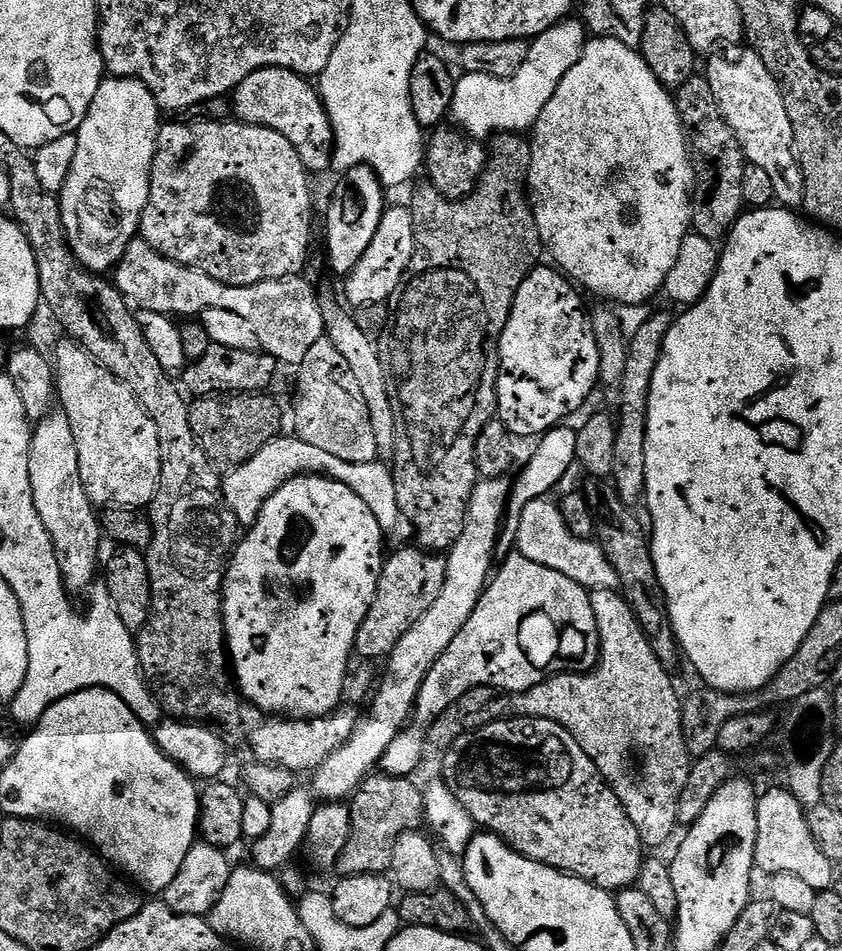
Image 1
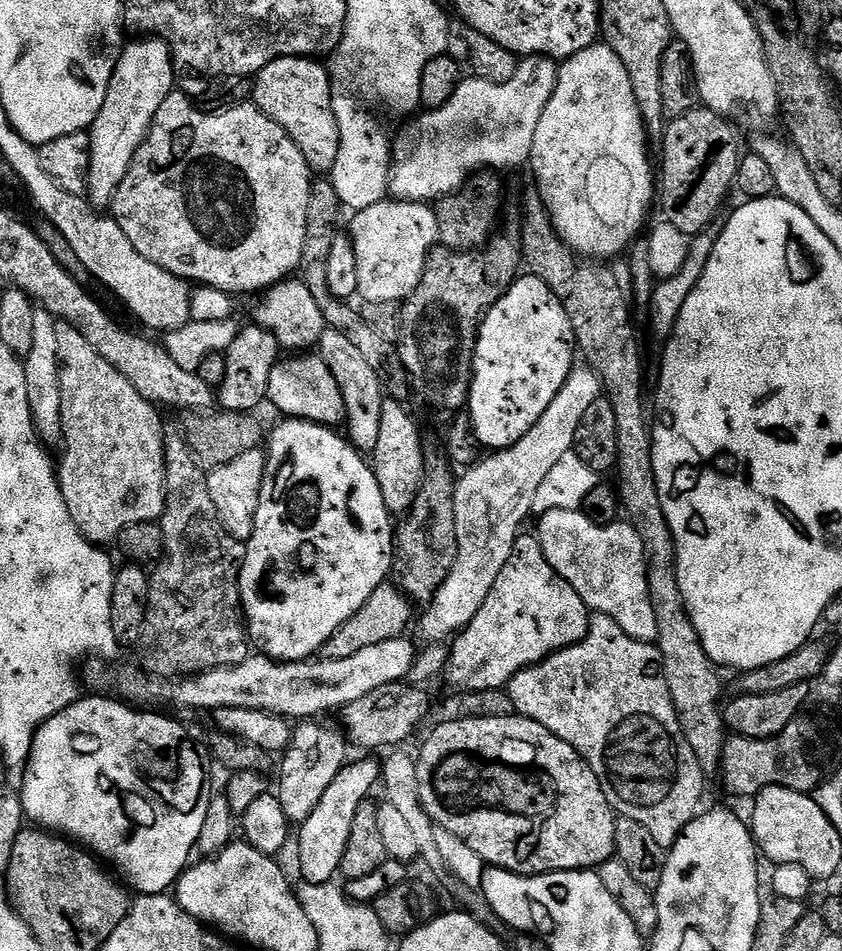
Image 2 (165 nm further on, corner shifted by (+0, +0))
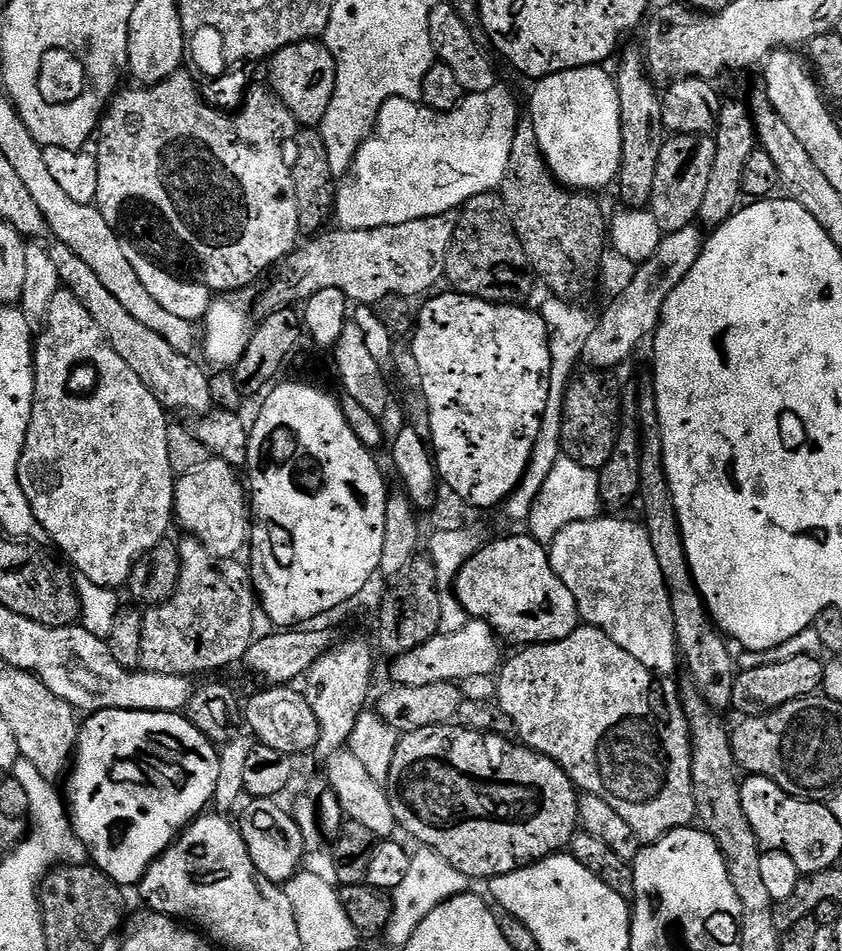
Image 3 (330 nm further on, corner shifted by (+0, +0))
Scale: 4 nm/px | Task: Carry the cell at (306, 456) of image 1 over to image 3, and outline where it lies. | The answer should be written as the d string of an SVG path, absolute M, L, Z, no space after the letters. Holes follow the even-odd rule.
M210 458L183 473L176 481L175 519L193 540L201 540L216 556L239 557L250 540L250 504L237 469L224 460Z

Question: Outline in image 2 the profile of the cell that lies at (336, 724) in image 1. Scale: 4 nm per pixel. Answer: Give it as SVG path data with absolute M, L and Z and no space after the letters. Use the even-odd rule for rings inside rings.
M407 682L382 686L371 694L358 698L358 702L350 702L342 709L344 716L343 731L353 745L360 748L384 748L392 750L403 740L408 740L420 728L420 723L428 716L432 704L428 701L427 691Z

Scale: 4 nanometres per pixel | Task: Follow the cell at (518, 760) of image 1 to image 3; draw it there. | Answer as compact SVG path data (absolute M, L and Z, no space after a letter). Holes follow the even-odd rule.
M455 723L441 724L438 728L423 728L401 735L398 750L394 750L394 762L390 765L390 778L386 791L390 798L390 810L394 810L394 818L399 831L413 836L417 840L415 842L417 845L432 848L438 854L442 854L442 858L446 858L446 862L450 862L450 866L454 866L454 870L462 870L462 874L466 874L469 881L472 882L476 882L476 880L487 882L493 876L510 874L528 864L536 864L547 856L563 853L571 845L580 823L578 789L566 774L566 770L562 770L562 766L558 766L558 762L546 758L541 752L536 752L533 748L529 748L515 739L507 736L490 736L483 732L459 727Z

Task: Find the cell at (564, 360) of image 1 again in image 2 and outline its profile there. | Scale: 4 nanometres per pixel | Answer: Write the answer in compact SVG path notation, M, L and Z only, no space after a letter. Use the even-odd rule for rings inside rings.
M531 274L513 280L512 285L504 291L504 297L480 321L476 347L472 349L472 384L468 387L466 413L481 449L499 450L514 446L526 435L530 426L534 426L534 422L546 414L546 406L554 402L558 390L562 390L572 372L572 359L578 356L575 343L576 336L572 333L570 318L562 302L558 302L554 290Z

